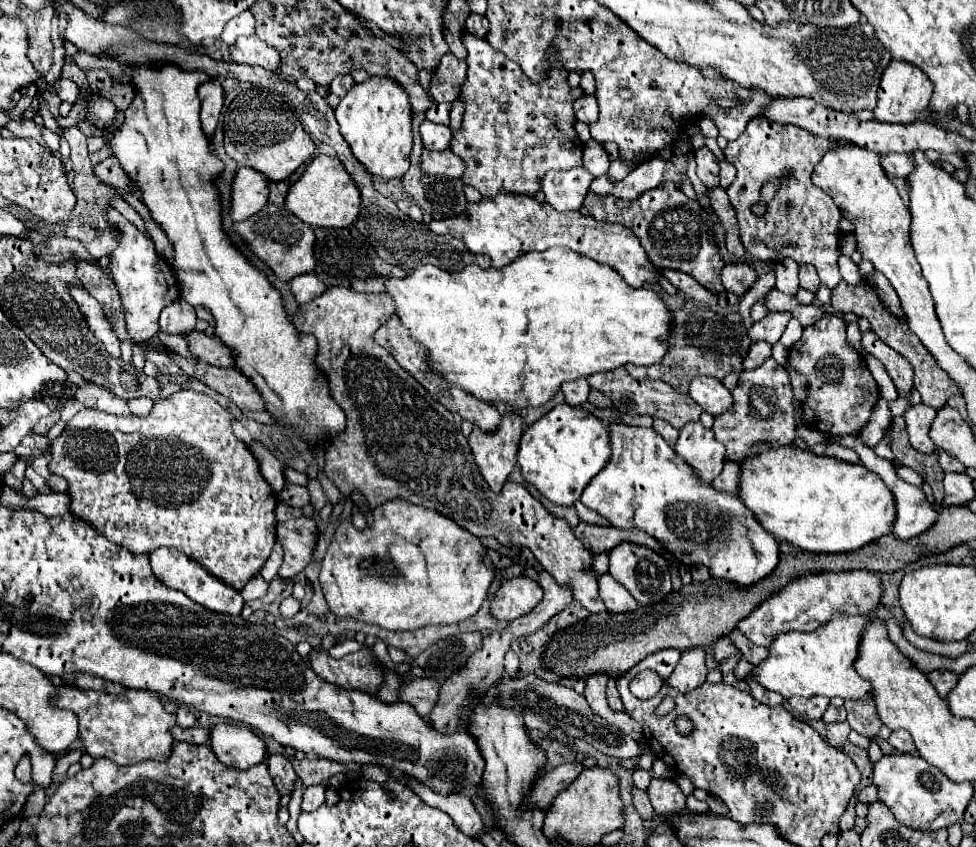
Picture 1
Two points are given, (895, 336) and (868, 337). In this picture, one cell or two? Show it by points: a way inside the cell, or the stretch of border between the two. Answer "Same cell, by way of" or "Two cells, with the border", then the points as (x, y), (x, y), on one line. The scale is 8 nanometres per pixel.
Two cells, with the border (871, 331), (891, 349), (905, 357), (909, 361), (910, 366), (912, 366), (913, 372)

